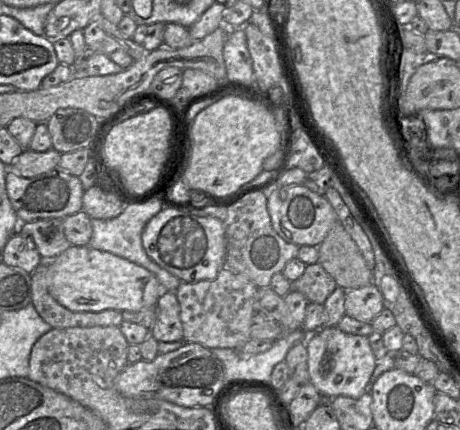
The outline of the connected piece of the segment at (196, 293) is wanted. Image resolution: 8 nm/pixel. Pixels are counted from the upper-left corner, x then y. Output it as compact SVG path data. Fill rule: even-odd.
M224 267L213 280L181 282L175 291L180 305L180 320L185 343L197 343L209 349L243 346L250 339L258 287L238 273Z

